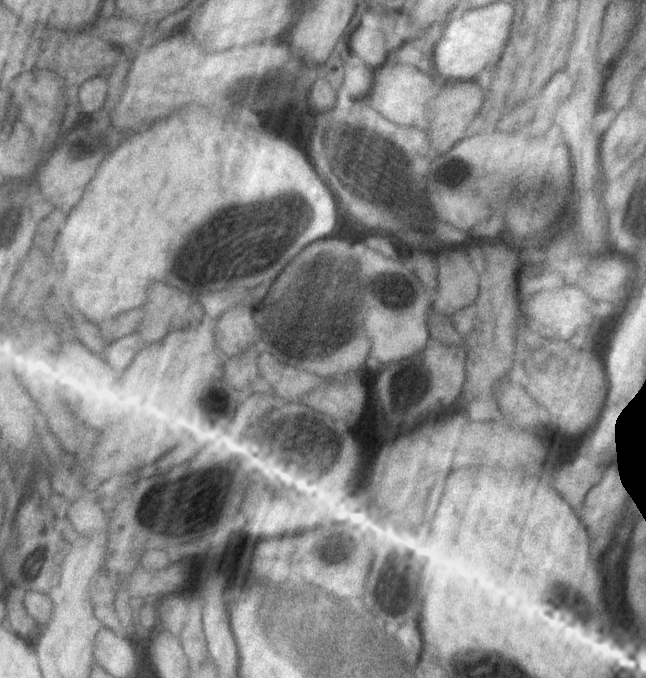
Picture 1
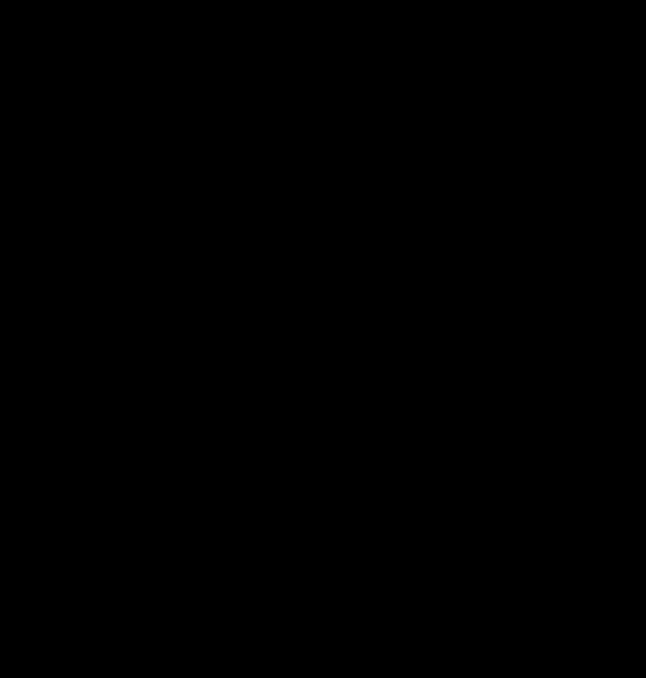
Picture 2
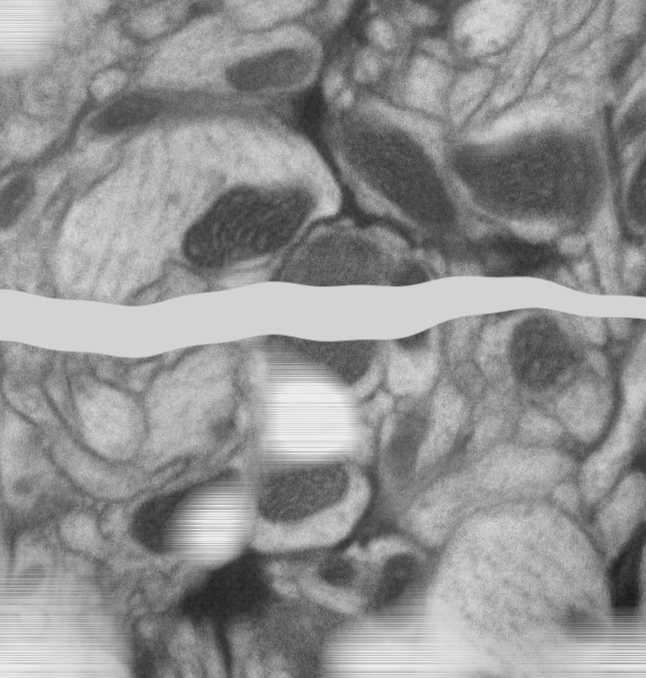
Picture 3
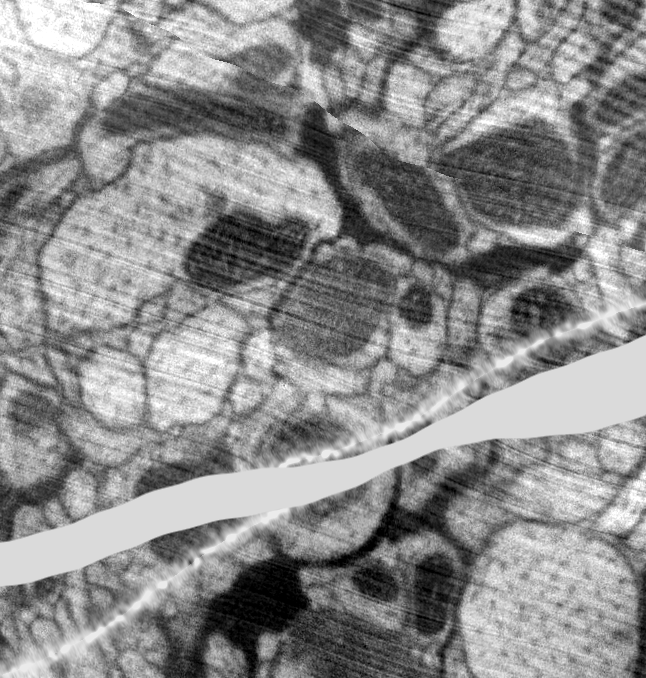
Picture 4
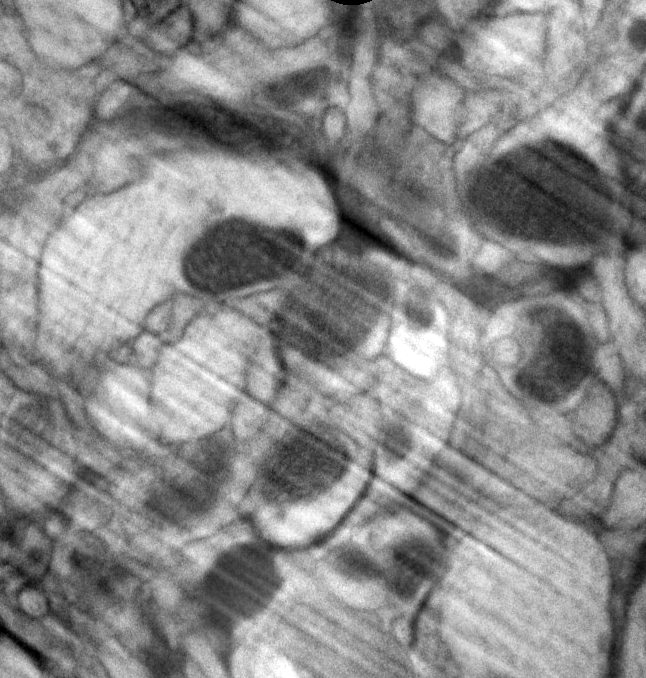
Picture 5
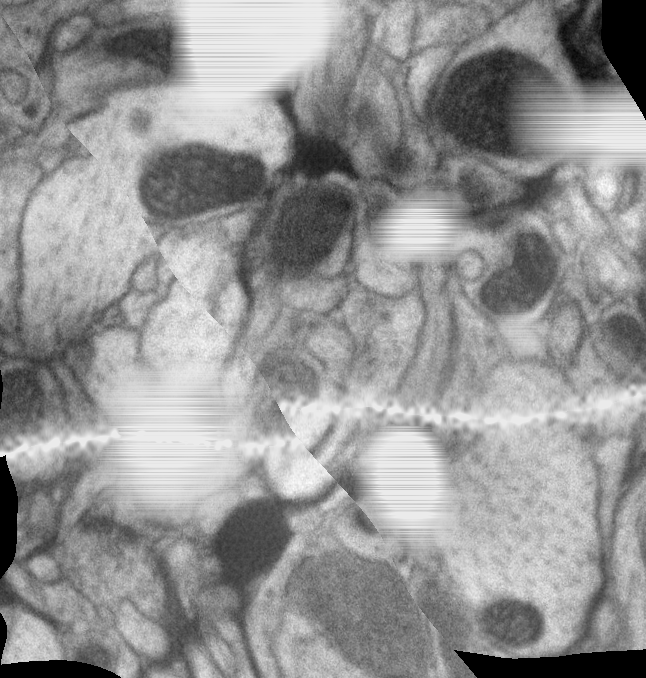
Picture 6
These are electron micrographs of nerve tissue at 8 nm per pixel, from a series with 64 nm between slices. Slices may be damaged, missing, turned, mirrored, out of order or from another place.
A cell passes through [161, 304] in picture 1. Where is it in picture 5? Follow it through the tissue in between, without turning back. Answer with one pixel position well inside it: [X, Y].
[184, 309]

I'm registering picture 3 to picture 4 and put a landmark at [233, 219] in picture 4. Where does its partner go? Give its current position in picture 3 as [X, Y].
[232, 199]

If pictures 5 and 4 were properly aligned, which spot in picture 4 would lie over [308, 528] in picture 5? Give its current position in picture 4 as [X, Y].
[335, 548]

